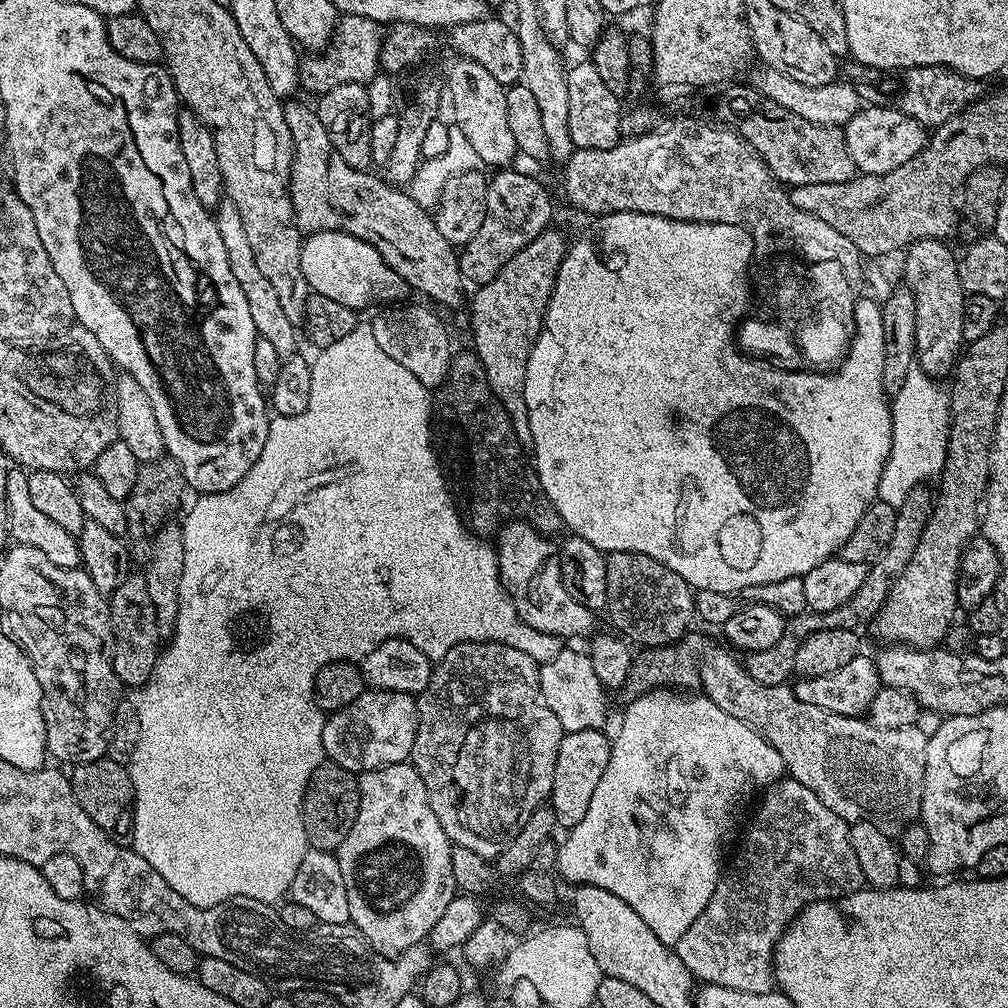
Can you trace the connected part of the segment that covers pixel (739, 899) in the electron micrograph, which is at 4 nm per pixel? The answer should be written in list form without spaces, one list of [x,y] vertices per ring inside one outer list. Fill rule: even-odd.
[[[781,778],[768,785],[763,796],[756,817],[749,822],[740,840],[736,857],[729,864],[727,861],[721,871],[718,886],[714,894],[710,894],[710,902],[706,902],[706,910],[694,918],[690,930],[674,945],[678,958],[682,958],[686,970],[690,970],[697,981],[750,994],[773,991],[772,955],[776,953],[776,944],[807,904],[851,896],[865,887],[858,854],[854,854],[854,846],[850,846],[848,821],[838,818],[830,806],[822,806],[814,790],[797,780]]]

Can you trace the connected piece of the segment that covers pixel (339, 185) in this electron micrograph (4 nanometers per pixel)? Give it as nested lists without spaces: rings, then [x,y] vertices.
[[[292,98],[284,104],[286,126],[292,139],[292,169],[288,179],[288,193],[294,206],[296,225],[301,233],[311,234],[322,231],[341,231],[342,234],[353,235],[362,242],[376,247],[386,264],[397,271],[405,280],[407,287],[414,293],[421,292],[448,308],[465,307],[466,281],[460,272],[460,258],[457,249],[442,233],[438,231],[435,215],[423,208],[403,187],[393,186],[387,179],[371,176],[371,171],[355,168],[334,150],[334,142],[330,142],[330,134],[326,134],[326,126],[322,126],[322,118],[318,118],[315,107],[307,108],[299,104],[299,99]]]

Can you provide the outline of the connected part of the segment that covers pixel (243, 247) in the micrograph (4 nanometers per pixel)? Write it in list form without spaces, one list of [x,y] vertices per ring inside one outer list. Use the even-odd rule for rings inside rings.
[[[225,198],[215,205],[214,215],[218,230],[222,234],[222,246],[226,246],[226,258],[230,262],[230,270],[234,270],[234,278],[238,286],[242,286],[242,294],[246,294],[246,306],[250,306],[250,318],[254,318],[257,337],[270,342],[277,356],[287,358],[293,355],[297,351],[297,325],[292,324],[290,318],[286,318],[286,313],[278,302],[274,286],[270,286],[270,281],[263,276],[258,262],[254,262],[254,253],[250,250],[250,241],[246,238],[246,230],[242,217],[238,214],[238,206],[234,206],[232,200]]]

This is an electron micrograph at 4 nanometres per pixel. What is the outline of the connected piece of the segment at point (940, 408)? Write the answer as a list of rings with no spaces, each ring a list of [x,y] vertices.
[[[913,366],[902,390],[891,397],[892,445],[878,482],[876,495],[891,508],[899,508],[915,488],[935,481],[946,462],[946,446],[952,421],[952,405],[949,393],[939,379],[928,376],[918,366]]]

